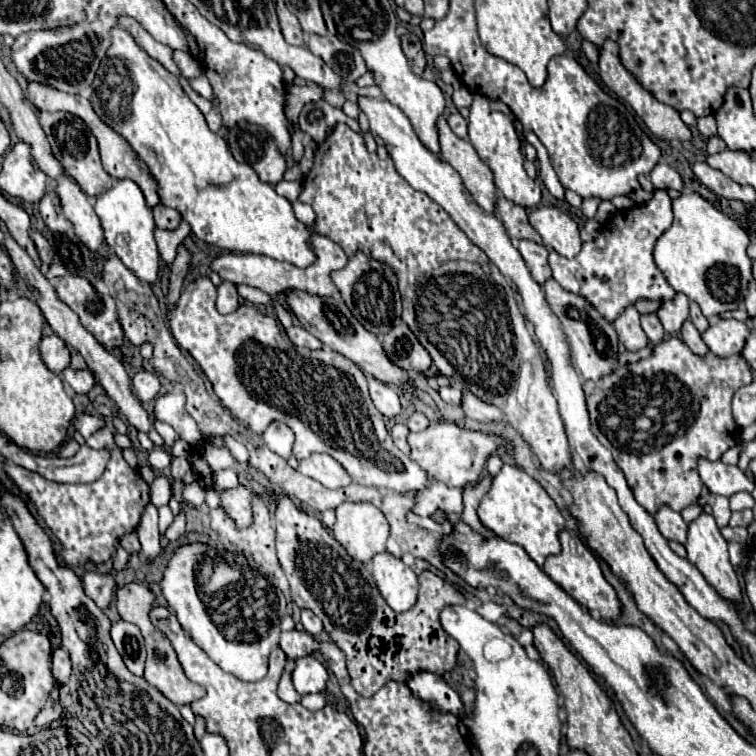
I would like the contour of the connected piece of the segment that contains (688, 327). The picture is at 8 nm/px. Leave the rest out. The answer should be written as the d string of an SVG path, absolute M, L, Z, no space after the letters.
M686 320L684 326L682 326L682 340L686 342L686 346L688 346L694 354L698 354L698 356L708 354L708 346L704 344L700 332L694 328L694 324L692 324L690 320Z

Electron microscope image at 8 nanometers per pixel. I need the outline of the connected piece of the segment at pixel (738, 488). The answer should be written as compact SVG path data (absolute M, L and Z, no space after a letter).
M700 458L698 474L706 490L726 498L730 498L736 492L752 492L754 488L754 484L744 476L744 472L738 466L726 466L720 460L710 462Z

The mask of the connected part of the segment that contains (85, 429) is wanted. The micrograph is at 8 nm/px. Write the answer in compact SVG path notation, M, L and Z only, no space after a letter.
M78 414L76 418L74 418L74 428L84 436L84 438L88 438L90 434L94 434L98 428L102 428L104 426L104 420L102 418L96 418L96 416L92 416L92 414Z

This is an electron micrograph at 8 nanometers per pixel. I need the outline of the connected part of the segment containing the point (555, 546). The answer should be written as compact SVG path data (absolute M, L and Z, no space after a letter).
M504 464L500 474L494 476L492 488L478 504L478 518L496 536L520 544L538 566L542 566L548 556L560 552L558 532L564 528L564 518L546 490L518 466Z

